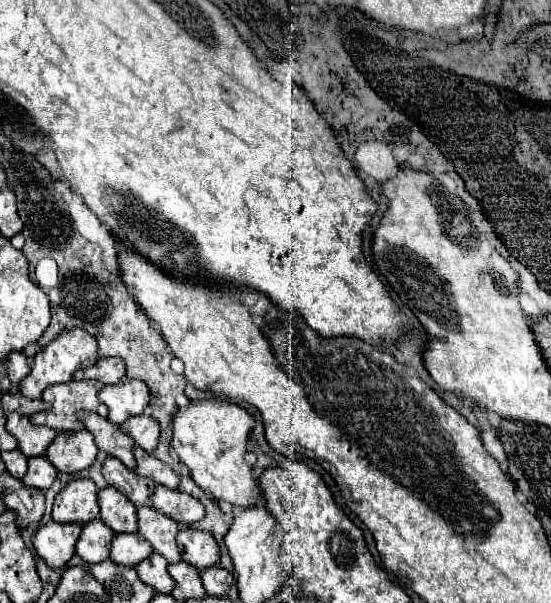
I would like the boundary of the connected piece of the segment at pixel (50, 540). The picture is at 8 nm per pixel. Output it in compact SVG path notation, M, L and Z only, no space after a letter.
M56 521L40 527L32 539L36 553L52 569L64 569L74 555L74 545L80 537L80 525L60 525Z

